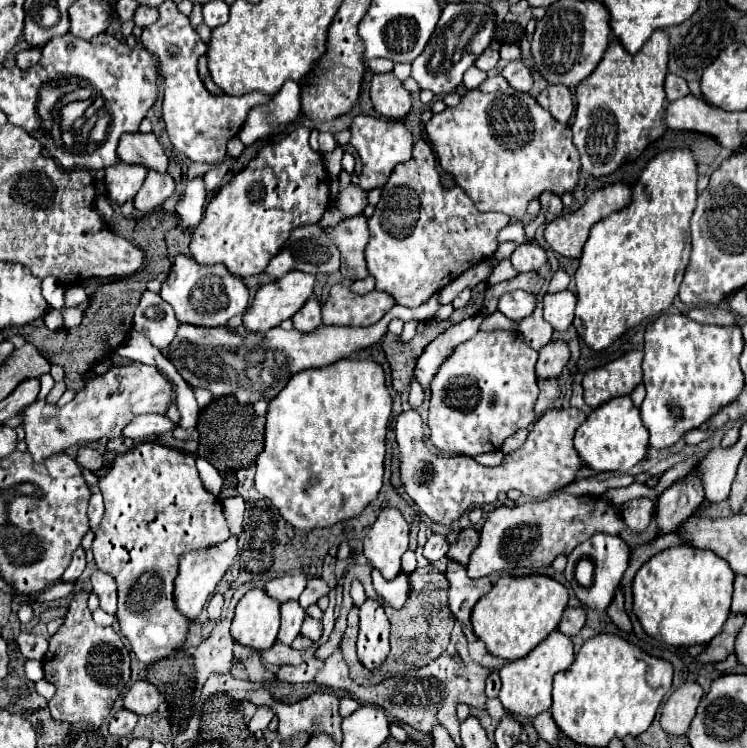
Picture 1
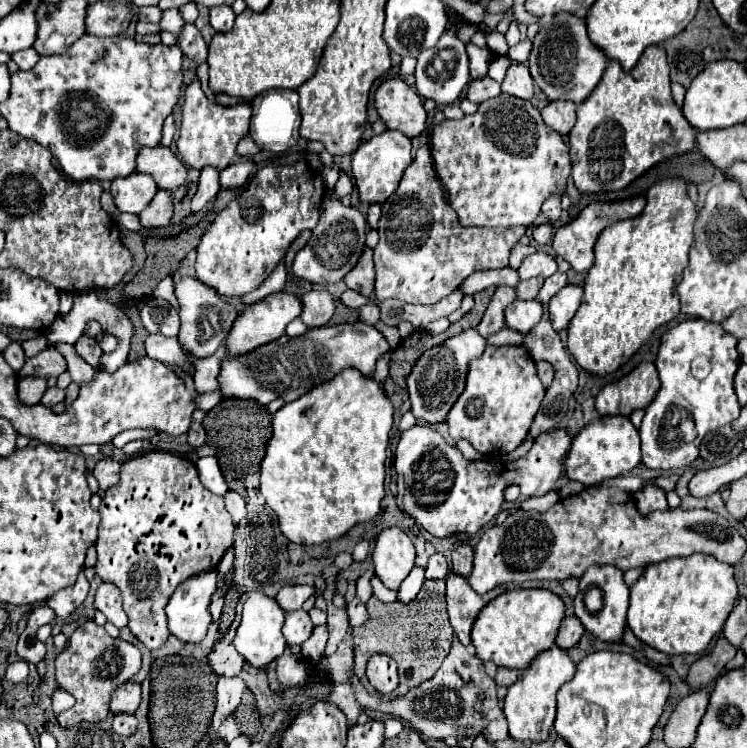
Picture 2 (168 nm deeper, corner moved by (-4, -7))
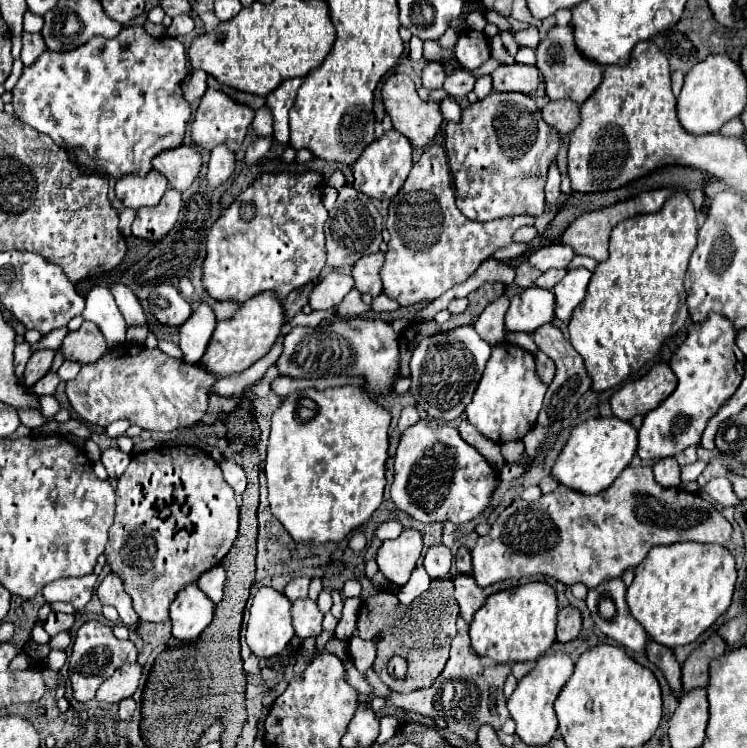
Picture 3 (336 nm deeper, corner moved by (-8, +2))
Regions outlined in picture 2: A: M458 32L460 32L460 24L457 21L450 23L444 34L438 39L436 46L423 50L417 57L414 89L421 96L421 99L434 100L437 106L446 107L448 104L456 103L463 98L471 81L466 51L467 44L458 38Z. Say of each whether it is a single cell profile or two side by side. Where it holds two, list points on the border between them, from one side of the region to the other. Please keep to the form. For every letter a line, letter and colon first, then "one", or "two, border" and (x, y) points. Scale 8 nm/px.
A: one

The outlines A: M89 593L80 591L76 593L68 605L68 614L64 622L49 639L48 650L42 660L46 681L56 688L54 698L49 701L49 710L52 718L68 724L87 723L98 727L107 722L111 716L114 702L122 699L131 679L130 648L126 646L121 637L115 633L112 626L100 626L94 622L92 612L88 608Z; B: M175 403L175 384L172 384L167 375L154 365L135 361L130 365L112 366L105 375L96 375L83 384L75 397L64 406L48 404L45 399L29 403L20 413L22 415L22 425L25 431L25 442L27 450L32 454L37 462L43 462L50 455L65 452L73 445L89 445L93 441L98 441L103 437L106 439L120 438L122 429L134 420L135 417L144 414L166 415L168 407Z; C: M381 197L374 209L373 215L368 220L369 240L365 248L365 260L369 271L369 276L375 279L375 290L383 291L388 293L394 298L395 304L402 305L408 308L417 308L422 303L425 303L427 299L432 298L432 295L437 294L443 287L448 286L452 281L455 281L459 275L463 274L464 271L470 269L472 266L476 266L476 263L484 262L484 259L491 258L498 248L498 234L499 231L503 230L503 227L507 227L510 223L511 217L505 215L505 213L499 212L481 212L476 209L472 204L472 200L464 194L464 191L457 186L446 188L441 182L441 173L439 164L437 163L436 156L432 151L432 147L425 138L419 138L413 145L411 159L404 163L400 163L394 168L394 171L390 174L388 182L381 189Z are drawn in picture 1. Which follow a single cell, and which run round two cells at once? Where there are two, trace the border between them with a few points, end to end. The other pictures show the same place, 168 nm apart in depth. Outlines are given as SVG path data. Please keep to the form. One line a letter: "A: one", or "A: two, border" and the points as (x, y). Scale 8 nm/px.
A: one
B: one
C: one

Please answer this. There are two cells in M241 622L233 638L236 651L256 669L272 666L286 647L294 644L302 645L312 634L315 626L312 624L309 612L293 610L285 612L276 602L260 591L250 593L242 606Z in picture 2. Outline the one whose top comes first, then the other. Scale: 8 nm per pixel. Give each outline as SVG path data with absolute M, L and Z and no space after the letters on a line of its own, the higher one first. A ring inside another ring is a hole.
M260 591L250 593L242 606L241 622L233 638L236 651L256 669L272 666L287 647L282 635L285 622L285 610L282 610L275 598L270 598Z
M301 609L285 612L285 622L281 631L287 647L290 647L294 644L302 645L314 628L309 612Z

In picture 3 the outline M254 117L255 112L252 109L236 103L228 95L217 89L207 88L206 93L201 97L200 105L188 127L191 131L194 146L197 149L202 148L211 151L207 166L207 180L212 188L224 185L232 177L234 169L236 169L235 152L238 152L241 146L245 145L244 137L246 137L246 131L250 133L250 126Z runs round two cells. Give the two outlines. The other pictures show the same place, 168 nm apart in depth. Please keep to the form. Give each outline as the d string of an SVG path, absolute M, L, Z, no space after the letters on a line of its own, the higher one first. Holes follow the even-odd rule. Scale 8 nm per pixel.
M207 88L204 96L201 97L199 107L194 114L193 120L188 126L191 131L194 146L197 149L202 148L212 152L212 149L218 145L226 145L229 150L238 152L241 146L245 145L244 137L246 131L251 131L250 126L253 123L255 112L245 105L236 103L225 93L214 89Z
M218 145L212 149L209 160L207 166L208 184L212 188L220 187L232 177L234 169L236 169L235 152L229 150L226 145Z

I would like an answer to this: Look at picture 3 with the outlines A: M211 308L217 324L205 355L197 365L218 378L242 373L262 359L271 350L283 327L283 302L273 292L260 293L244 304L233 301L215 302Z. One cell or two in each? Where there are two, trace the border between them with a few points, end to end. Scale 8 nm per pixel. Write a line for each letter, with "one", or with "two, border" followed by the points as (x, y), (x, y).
A: two, border (240, 304), (229, 318), (217, 322)

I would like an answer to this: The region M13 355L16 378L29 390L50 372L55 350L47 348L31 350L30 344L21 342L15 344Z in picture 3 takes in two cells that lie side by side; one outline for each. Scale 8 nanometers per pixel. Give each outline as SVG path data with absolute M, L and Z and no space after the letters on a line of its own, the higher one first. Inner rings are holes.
M25 342L15 344L14 348L14 365L15 365L15 375L19 381L22 382L24 370L28 360L32 356L33 350L31 350L31 345Z
M40 348L33 350L32 356L28 360L28 364L26 364L21 382L26 389L32 388L36 382L43 379L50 372L54 356L55 350L53 349Z

